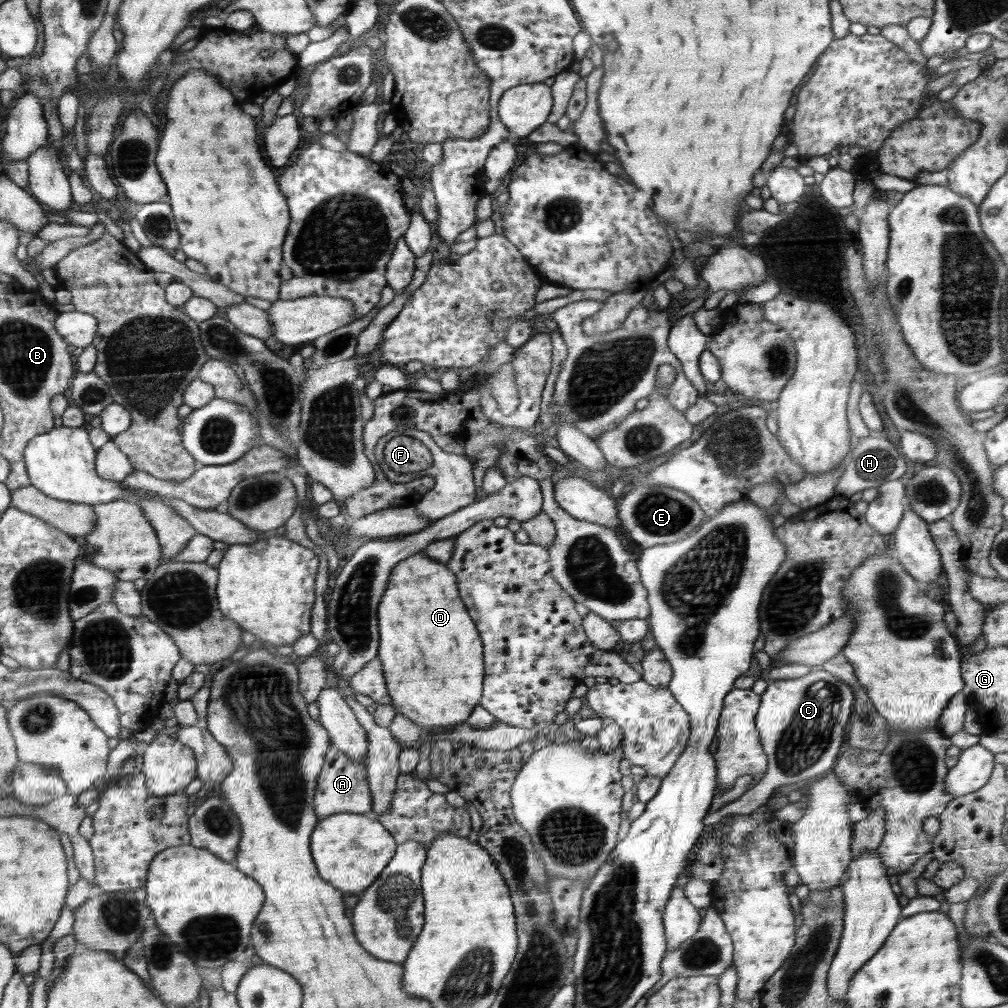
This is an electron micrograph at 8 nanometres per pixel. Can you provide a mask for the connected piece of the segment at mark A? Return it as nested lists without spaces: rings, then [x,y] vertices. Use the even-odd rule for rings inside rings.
[[[334,748],[327,751],[327,762],[319,775],[318,787],[314,798],[316,812],[320,816],[330,816],[339,812],[372,814],[372,795],[363,762],[354,762],[347,754]]]

